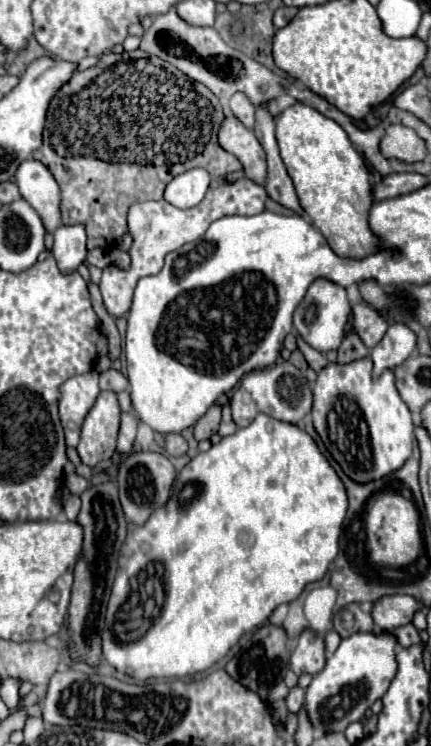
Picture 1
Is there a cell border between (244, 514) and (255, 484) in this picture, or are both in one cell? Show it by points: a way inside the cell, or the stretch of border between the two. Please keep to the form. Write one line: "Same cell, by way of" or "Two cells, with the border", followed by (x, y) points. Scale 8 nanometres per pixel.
Same cell, by way of (239, 495)

